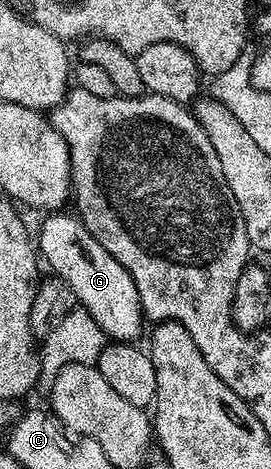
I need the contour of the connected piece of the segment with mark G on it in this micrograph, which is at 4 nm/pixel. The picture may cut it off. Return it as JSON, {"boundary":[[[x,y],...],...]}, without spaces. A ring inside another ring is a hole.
{"boundary":[[[49,212],[44,215],[41,235],[35,238],[44,265],[46,262],[56,277],[71,284],[71,292],[75,292],[80,309],[95,316],[95,324],[103,328],[106,339],[136,343],[141,334],[143,315],[135,280],[131,280],[127,268],[123,268],[123,264],[119,264],[119,260],[115,260],[115,256],[111,256],[111,252],[107,252],[107,248],[103,248],[91,232],[87,232],[80,218],[65,213]]]}

